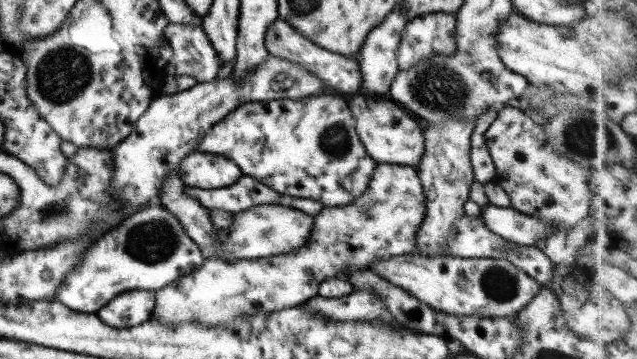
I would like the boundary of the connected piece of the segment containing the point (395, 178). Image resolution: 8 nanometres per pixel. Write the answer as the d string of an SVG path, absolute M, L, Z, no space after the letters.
M378 163L373 170L368 188L348 204L349 209L337 207L324 208L315 217L315 225L311 237L299 250L287 254L265 256L265 259L225 261L225 259L207 258L199 268L189 275L180 277L172 284L154 291L155 309L153 319L159 319L175 328L183 322L199 322L208 327L220 327L227 323L235 325L239 319L251 319L258 316L259 311L276 312L292 308L318 295L319 283L329 277L335 277L353 269L371 269L373 263L385 257L397 257L414 253L417 231L425 213L427 198L421 185L421 179L413 166Z

